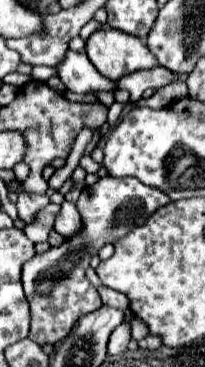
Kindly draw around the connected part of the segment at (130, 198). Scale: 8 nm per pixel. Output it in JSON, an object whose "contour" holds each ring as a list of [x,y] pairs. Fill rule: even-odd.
{"contour":[[[107,175],[91,187],[83,187],[81,197],[77,201],[77,209],[83,217],[83,233],[79,237],[69,239],[61,247],[51,247],[43,255],[35,255],[23,265],[21,281],[27,301],[31,305],[31,331],[28,338],[39,345],[53,345],[65,335],[69,335],[73,323],[81,315],[101,307],[101,297],[97,289],[85,277],[89,259],[99,253],[105,243],[113,243],[115,239],[123,237],[127,231],[141,225],[153,211],[167,205],[169,201],[171,199],[167,193],[157,191],[157,187],[147,187],[135,177],[115,179]]]}

